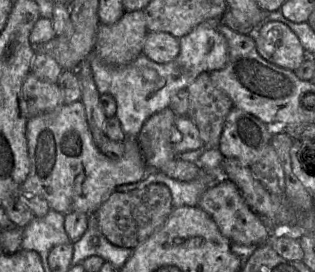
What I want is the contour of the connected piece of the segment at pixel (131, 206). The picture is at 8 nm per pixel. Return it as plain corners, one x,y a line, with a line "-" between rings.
151,183
127,192
116,190
92,214
96,215
101,233
111,244
133,250
163,225
172,209
169,188
161,183

